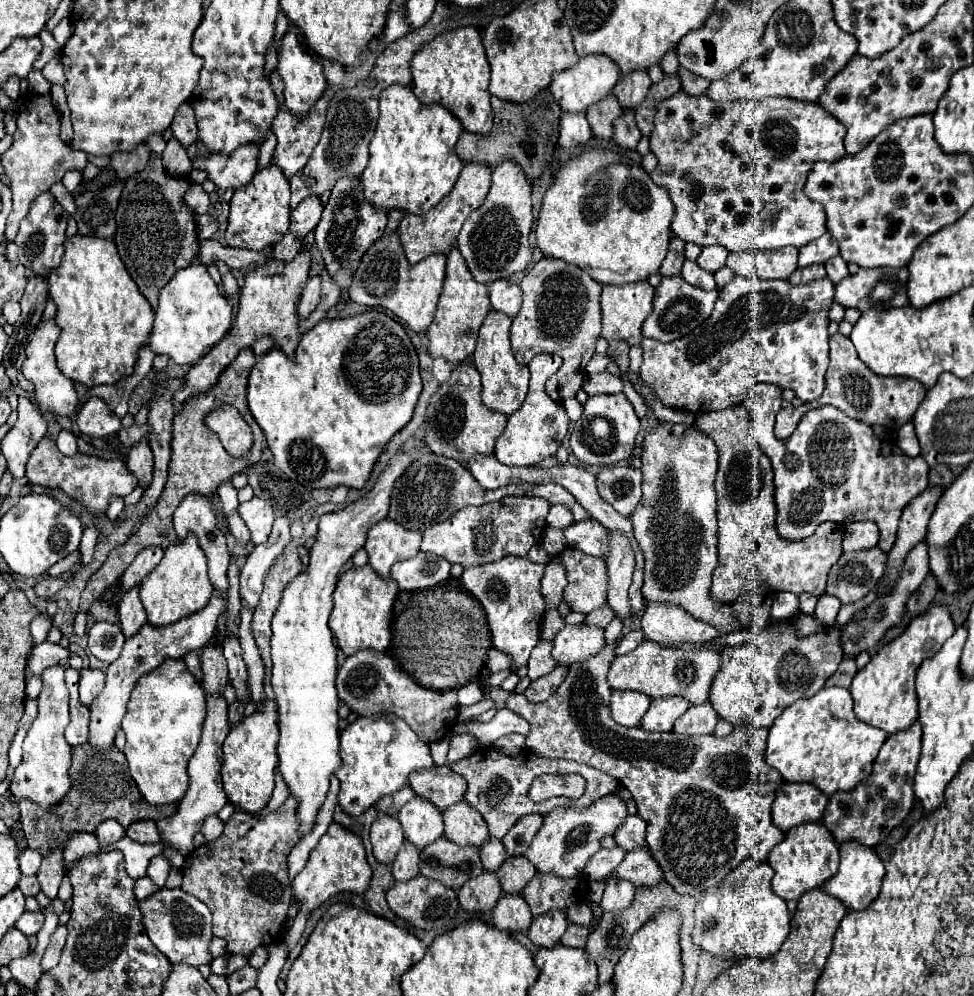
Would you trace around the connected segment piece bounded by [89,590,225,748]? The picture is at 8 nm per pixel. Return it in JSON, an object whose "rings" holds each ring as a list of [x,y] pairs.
{"rings":[[[213,590],[213,596],[203,610],[199,610],[191,616],[185,616],[179,622],[173,622],[169,626],[157,628],[157,626],[145,624],[135,636],[127,638],[121,656],[113,664],[109,664],[109,668],[107,668],[107,682],[105,682],[103,692],[97,696],[97,700],[91,706],[89,742],[95,744],[97,748],[109,748],[113,744],[117,728],[121,726],[121,718],[125,714],[129,694],[131,694],[135,682],[143,674],[157,668],[165,658],[181,658],[183,654],[187,654],[191,650],[201,650],[203,646],[207,646],[215,638],[217,622],[223,614],[225,614],[225,598],[221,596],[219,590]]]}

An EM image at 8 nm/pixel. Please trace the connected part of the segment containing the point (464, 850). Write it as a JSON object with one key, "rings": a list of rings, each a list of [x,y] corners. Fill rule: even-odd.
{"rings":[[[445,836],[421,850],[419,870],[427,878],[435,878],[441,884],[459,890],[469,878],[483,872],[479,860],[479,848],[455,846]]]}

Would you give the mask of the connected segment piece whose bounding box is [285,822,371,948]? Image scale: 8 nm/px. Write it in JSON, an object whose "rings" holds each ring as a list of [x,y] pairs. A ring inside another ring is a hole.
{"rings":[[[331,822],[329,830],[321,836],[319,844],[311,850],[305,868],[293,880],[293,896],[297,900],[303,900],[303,910],[297,914],[291,930],[285,936],[285,942],[289,944],[289,948],[293,948],[299,942],[305,922],[317,906],[321,906],[327,898],[331,898],[337,892],[363,894],[369,886],[369,880],[371,880],[371,868],[365,860],[365,846],[363,846],[361,838],[357,834],[351,834],[341,824]]]}

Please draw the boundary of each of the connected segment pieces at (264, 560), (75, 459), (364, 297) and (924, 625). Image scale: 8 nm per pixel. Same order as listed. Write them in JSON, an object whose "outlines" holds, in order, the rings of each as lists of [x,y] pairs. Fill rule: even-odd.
{"outlines":[[[[277,518],[273,524],[273,532],[271,532],[269,540],[255,546],[251,556],[247,558],[245,566],[241,568],[239,596],[249,608],[257,606],[259,594],[263,590],[263,576],[265,576],[267,568],[273,564],[273,560],[283,552],[283,548],[291,540],[289,526],[291,526],[291,522],[287,518]]],[[[43,438],[39,446],[31,452],[31,458],[27,462],[27,478],[33,484],[61,488],[69,496],[77,498],[97,520],[105,518],[107,502],[111,496],[127,496],[137,486],[137,480],[135,476],[131,476],[131,470],[127,468],[127,462],[123,458],[105,460],[99,456],[89,456],[79,452],[73,456],[65,456],[57,450],[55,442],[49,438]]],[[[397,230],[383,234],[371,248],[363,254],[359,268],[355,268],[349,288],[349,298],[365,306],[381,306],[393,310],[413,332],[425,332],[433,320],[437,300],[445,280],[445,254],[431,254],[423,262],[409,264],[401,248]]],[[[931,604],[927,612],[915,616],[903,634],[881,646],[869,664],[855,674],[849,688],[855,702],[855,716],[865,724],[885,730],[887,734],[909,728],[917,718],[919,702],[915,700],[915,670],[925,658],[935,656],[953,632],[955,624],[945,604]]]]}

